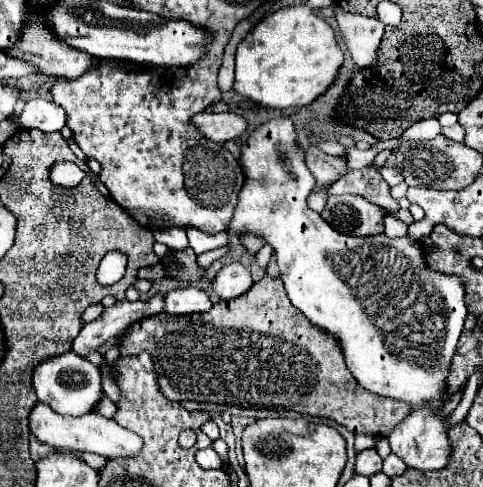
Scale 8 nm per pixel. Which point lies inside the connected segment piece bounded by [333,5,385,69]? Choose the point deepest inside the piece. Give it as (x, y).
(362, 35)

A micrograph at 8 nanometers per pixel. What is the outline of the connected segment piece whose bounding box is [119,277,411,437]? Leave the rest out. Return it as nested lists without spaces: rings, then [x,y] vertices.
[[[263,277],[261,281],[253,283],[243,297],[215,303],[215,307],[207,313],[191,313],[183,317],[159,313],[141,319],[125,331],[119,345],[121,355],[137,355],[141,351],[151,353],[155,371],[159,375],[159,387],[165,397],[173,401],[207,401],[249,409],[297,411],[313,417],[333,419],[355,435],[363,433],[373,437],[389,437],[395,425],[399,425],[403,417],[411,413],[411,405],[405,405],[405,401],[387,399],[363,389],[347,369],[339,343],[333,337],[325,337],[319,327],[315,327],[299,309],[295,309],[285,295],[283,281],[273,277]]]

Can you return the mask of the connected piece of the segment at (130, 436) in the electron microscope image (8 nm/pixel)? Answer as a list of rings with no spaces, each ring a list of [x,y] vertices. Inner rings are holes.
[[[37,401],[35,407],[31,409],[29,415],[29,429],[31,433],[41,441],[51,447],[67,447],[75,451],[89,451],[103,455],[107,459],[123,459],[123,457],[133,457],[141,449],[141,437],[127,431],[125,427],[117,425],[113,419],[107,419],[99,413],[87,413],[81,417],[69,417],[55,413],[49,405]]]

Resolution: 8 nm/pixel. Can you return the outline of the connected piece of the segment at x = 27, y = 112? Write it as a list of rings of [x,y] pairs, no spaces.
[[[31,99],[19,113],[17,123],[21,129],[39,129],[43,133],[53,133],[65,127],[65,113],[59,109],[59,105],[47,99]]]

